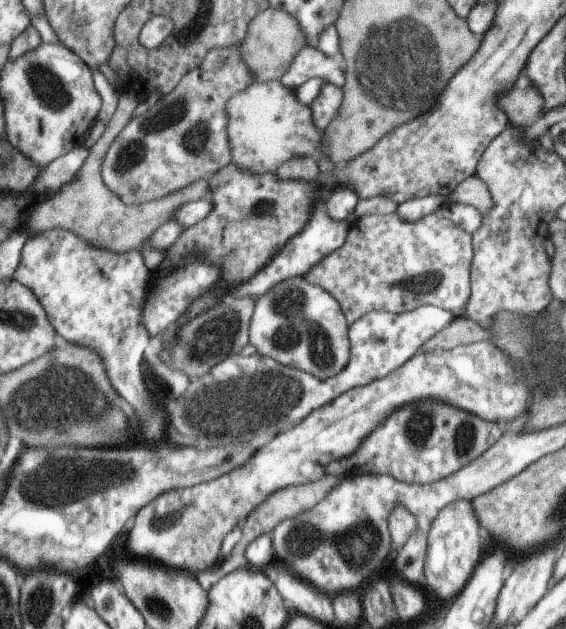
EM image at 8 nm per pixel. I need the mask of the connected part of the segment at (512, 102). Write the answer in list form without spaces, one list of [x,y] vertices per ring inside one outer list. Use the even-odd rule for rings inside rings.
[[[527,83],[527,87],[519,89],[516,86],[500,101],[501,108],[508,113],[511,125],[521,127],[531,125],[544,116],[547,102],[541,95],[540,88]]]

